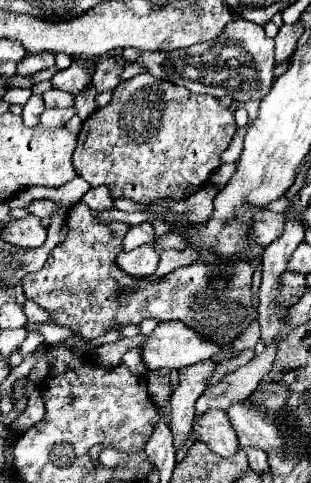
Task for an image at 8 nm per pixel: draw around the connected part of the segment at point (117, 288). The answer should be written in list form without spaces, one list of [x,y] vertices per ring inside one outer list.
[[[78,202],[69,210],[66,226],[68,234],[50,252],[46,266],[22,278],[26,298],[34,300],[50,314],[50,324],[66,326],[86,340],[94,340],[108,330],[140,324],[146,318],[158,322],[180,320],[194,332],[202,334],[202,338],[228,348],[230,342],[256,318],[250,290],[254,268],[244,260],[230,264],[234,274],[224,290],[214,290],[210,286],[206,272],[210,266],[202,262],[176,268],[158,282],[150,282],[148,278],[126,274],[116,264],[116,256],[122,252],[124,234],[130,230],[128,224],[100,222],[96,212],[92,212],[84,202]]]

